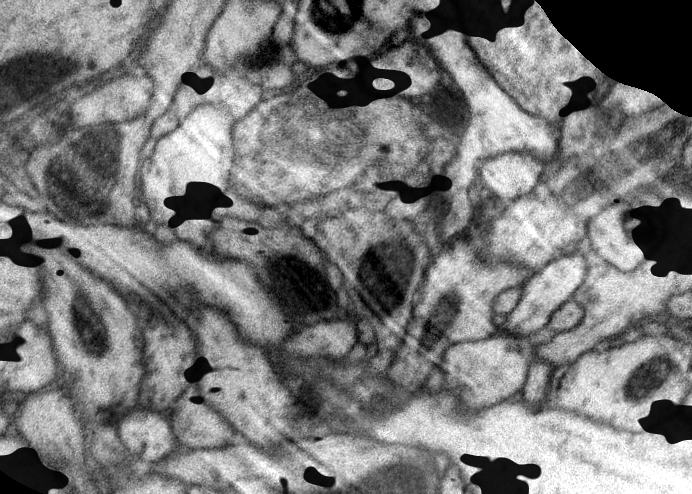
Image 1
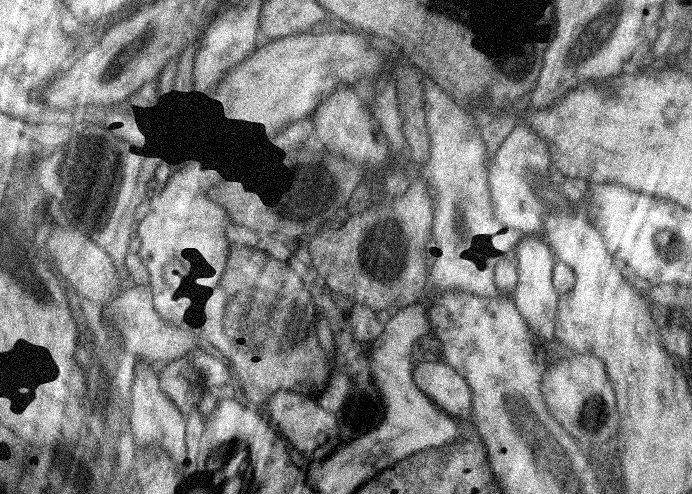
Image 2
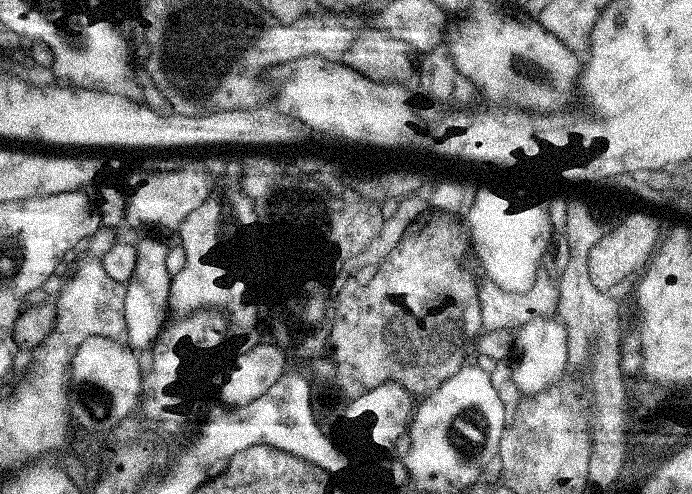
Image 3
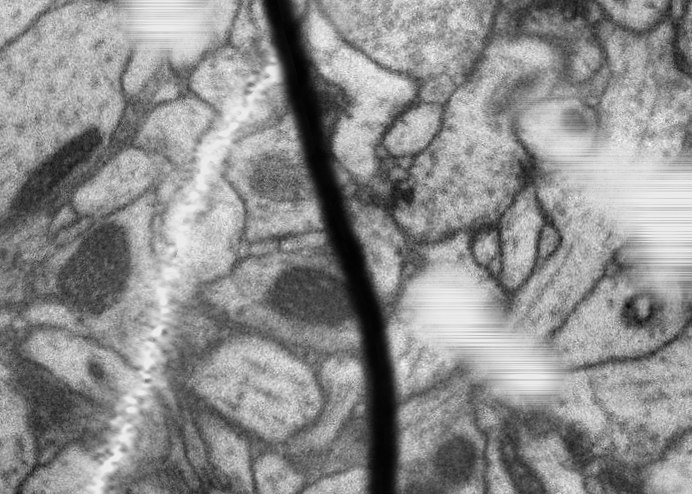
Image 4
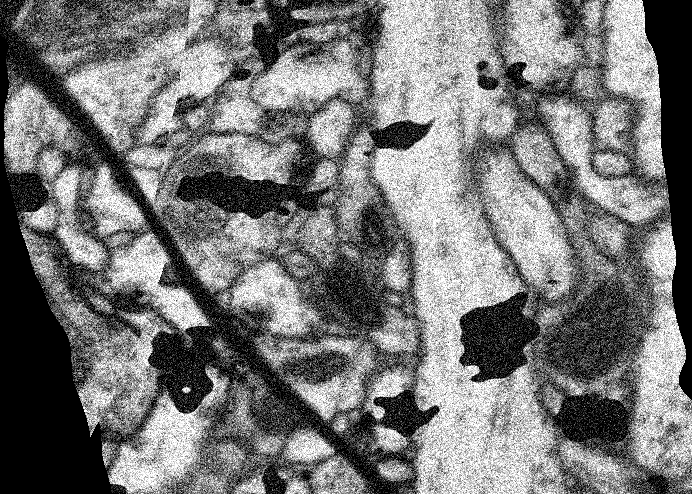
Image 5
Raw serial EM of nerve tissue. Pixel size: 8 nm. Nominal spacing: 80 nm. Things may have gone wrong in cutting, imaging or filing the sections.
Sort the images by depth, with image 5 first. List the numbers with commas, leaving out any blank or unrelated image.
5, 3, 1, 2, 4

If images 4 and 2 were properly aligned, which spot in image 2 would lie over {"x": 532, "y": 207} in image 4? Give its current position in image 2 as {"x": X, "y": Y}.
{"x": 543, "y": 308}

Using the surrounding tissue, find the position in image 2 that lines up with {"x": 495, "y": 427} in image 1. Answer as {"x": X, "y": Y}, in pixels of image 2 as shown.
{"x": 560, "y": 148}

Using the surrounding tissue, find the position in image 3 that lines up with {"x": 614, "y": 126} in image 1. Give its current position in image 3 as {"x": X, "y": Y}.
{"x": 163, "y": 484}

